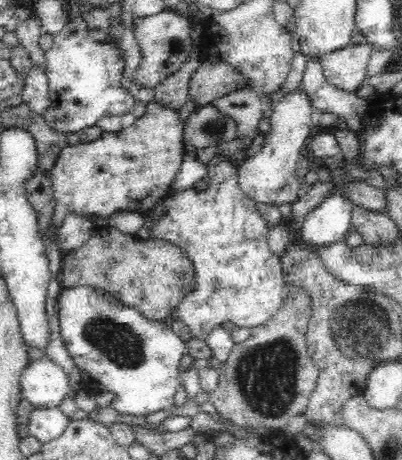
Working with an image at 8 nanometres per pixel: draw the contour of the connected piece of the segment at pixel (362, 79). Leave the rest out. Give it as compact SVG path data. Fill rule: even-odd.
M361 40L359 44L350 43L343 47L343 49L323 56L321 59L322 72L325 74L326 80L339 89L344 89L349 91L349 93L356 93L361 86L366 84L366 69L371 53L374 50L369 42Z

